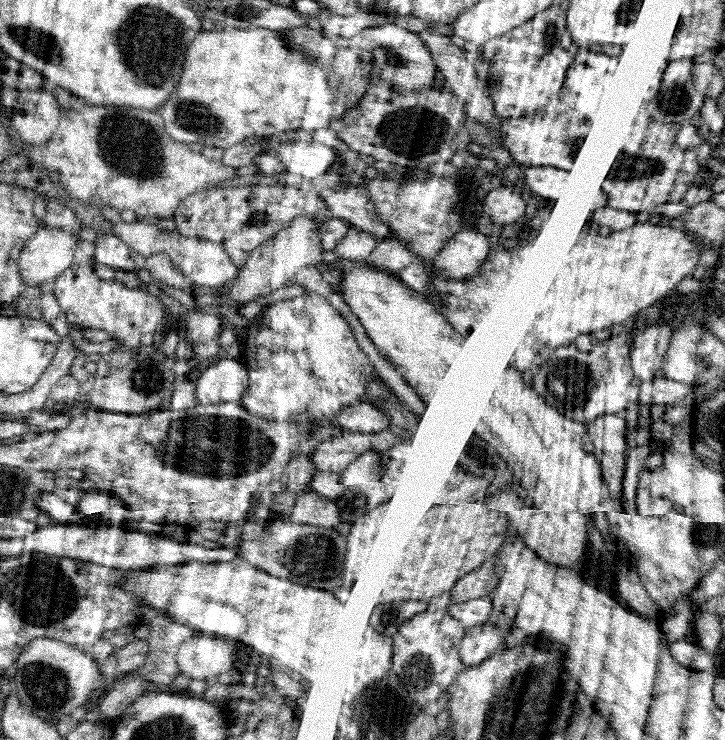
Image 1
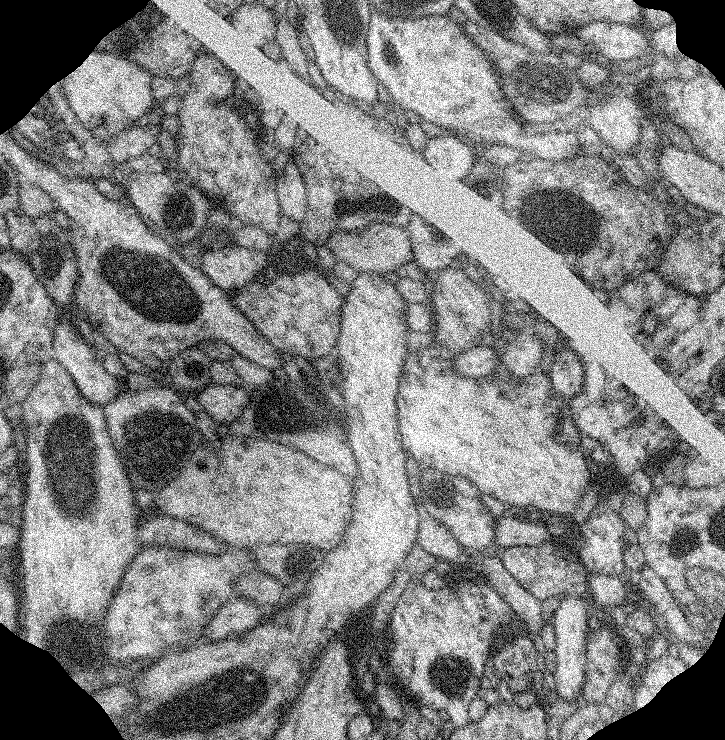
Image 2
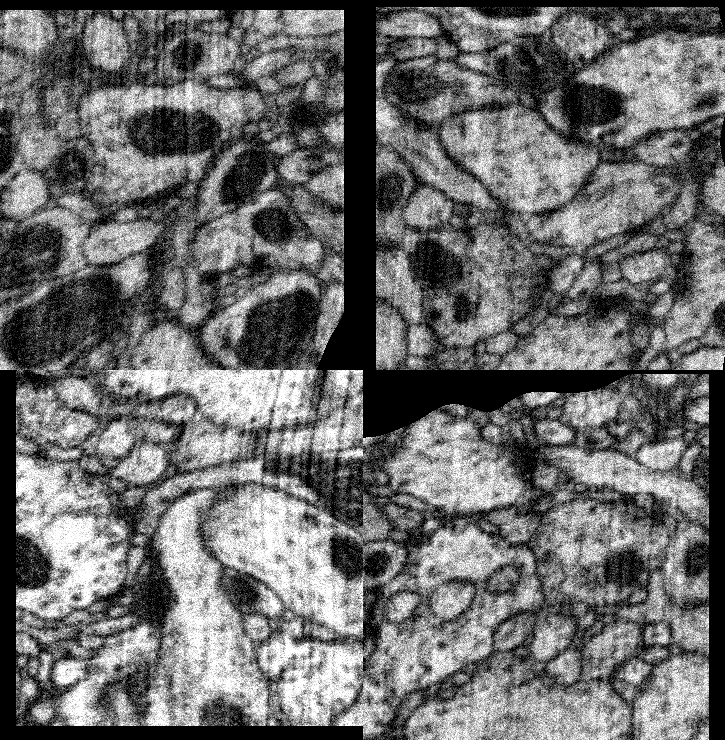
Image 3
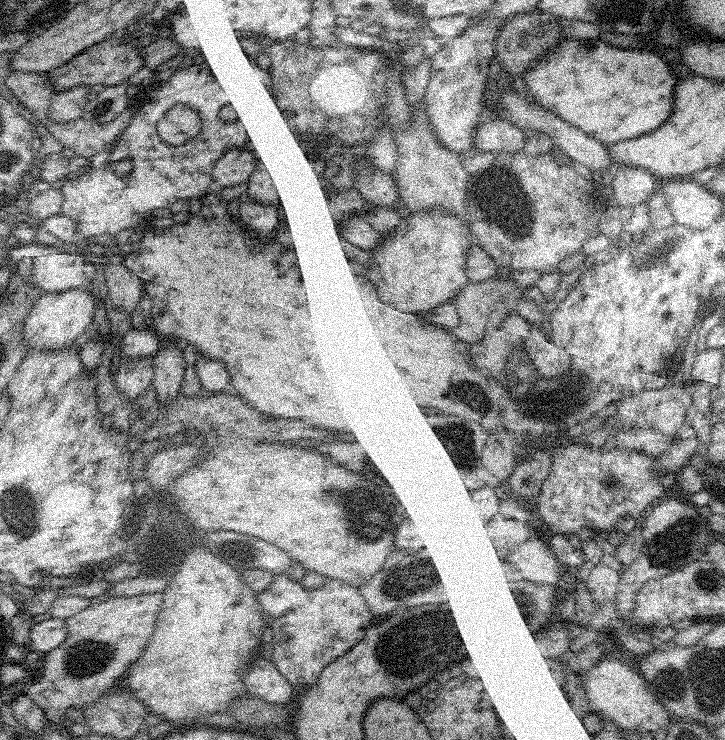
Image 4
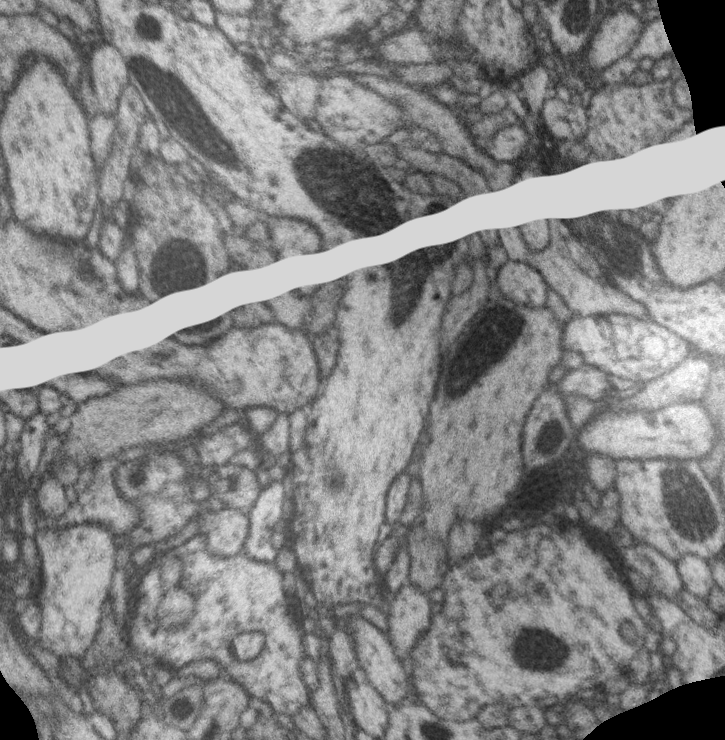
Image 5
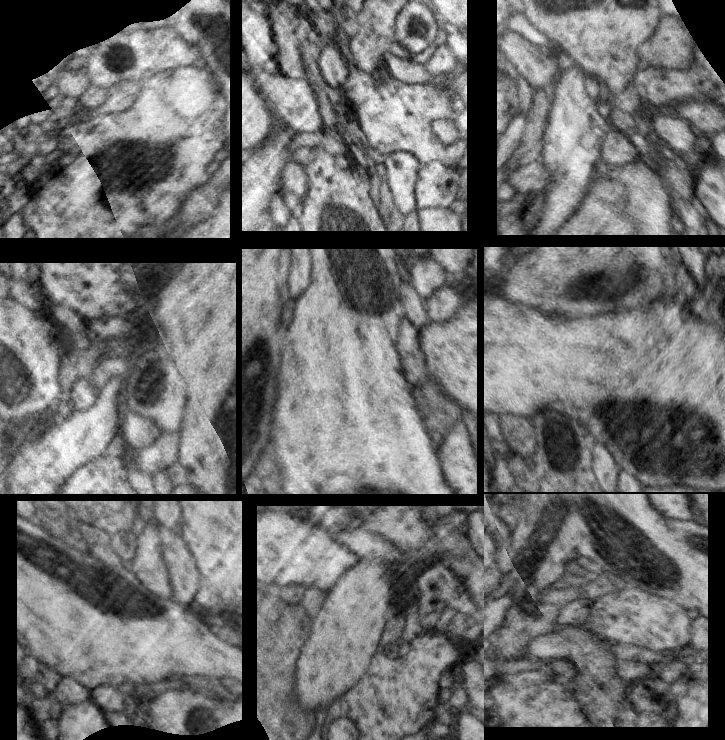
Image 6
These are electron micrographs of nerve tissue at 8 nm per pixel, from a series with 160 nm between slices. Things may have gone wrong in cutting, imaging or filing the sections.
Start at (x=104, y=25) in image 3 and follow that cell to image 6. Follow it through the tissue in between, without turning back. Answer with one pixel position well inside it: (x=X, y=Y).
(x=461, y=471)

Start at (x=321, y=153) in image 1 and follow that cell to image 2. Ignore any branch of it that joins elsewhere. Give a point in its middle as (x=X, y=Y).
(x=448, y=156)

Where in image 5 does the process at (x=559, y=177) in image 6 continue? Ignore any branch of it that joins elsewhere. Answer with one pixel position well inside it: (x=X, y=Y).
(x=77, y=568)

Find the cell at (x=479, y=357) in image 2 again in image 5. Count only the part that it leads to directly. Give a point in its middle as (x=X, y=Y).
(x=266, y=512)

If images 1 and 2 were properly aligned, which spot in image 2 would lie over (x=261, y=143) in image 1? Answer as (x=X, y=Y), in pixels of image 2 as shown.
(x=428, y=135)

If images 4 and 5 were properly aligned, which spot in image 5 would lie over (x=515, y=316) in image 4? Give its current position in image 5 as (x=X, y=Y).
(x=281, y=240)

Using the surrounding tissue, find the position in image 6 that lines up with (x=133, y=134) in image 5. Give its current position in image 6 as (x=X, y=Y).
(x=141, y=544)

